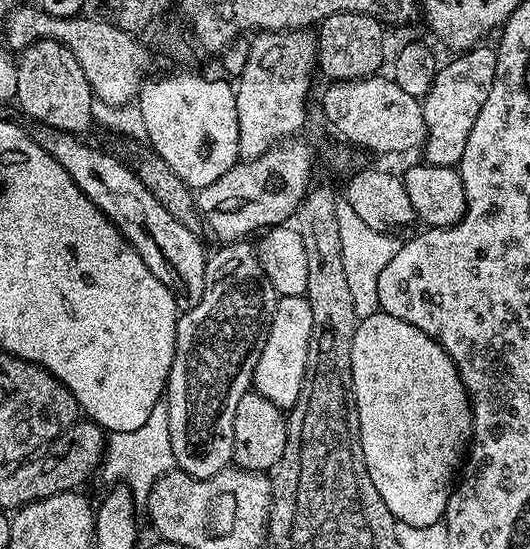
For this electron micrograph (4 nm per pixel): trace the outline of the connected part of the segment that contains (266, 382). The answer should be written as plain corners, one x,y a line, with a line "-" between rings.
279,296
268,337
264,340
258,367
252,376
252,389
261,393
270,403
285,411
296,405
305,379
306,359
309,357
310,331
313,330
313,312
307,296

